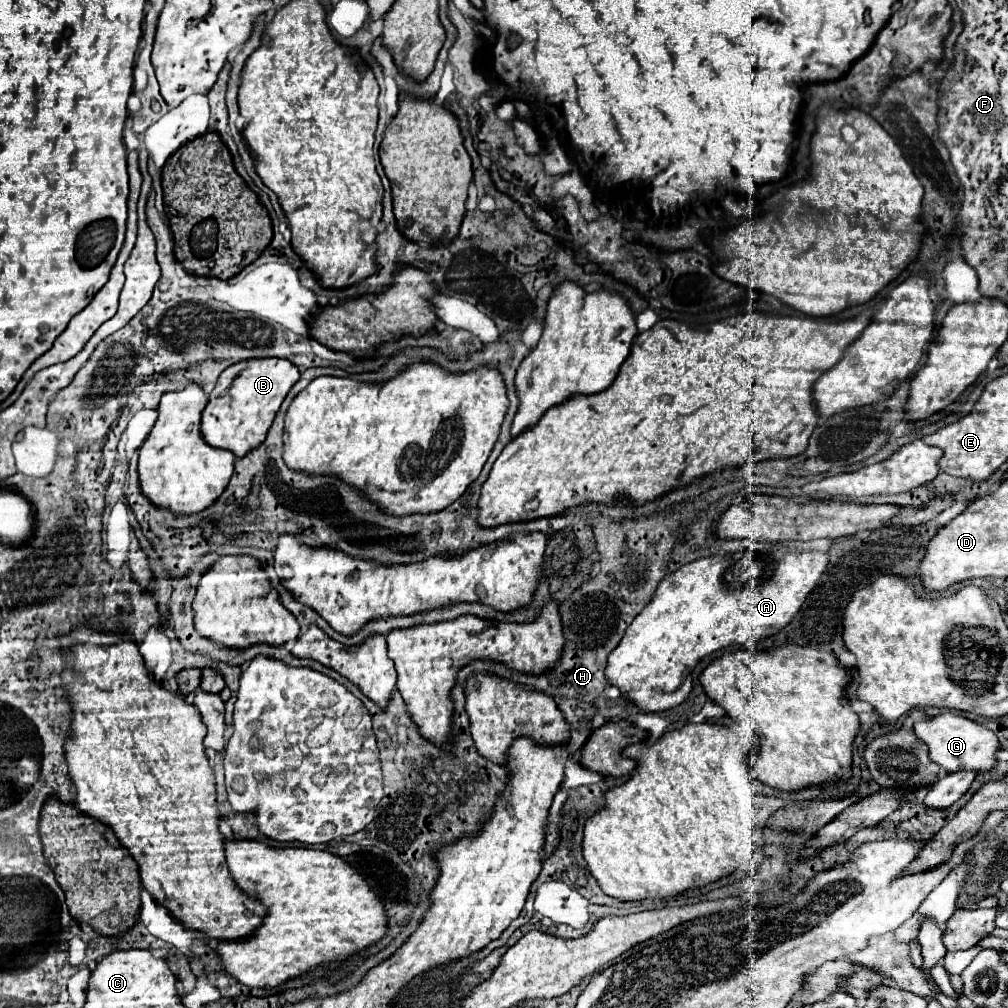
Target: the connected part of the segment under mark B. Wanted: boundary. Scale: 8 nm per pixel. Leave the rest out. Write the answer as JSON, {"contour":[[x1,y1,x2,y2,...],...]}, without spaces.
{"contour":[[248,358,248,360,240,360,228,366,220,374,214,390,210,392,210,402,202,412,202,438,214,448,226,448,234,452,238,458,244,456,248,450,256,448,258,442,264,442,268,426,272,424,284,396,296,384,298,378,300,378,298,368,290,360,284,360,284,358]]}

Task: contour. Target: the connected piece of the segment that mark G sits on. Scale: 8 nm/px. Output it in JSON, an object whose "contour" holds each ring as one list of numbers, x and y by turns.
{"contour":[[952,710,926,718,922,722,916,722,914,734,920,742,924,742,928,746,930,760,936,762,938,766,942,766,946,772,958,772,958,770,984,772,996,764,996,756,994,756,994,752,998,750,996,734,992,730,980,726,974,720,958,716]]}

